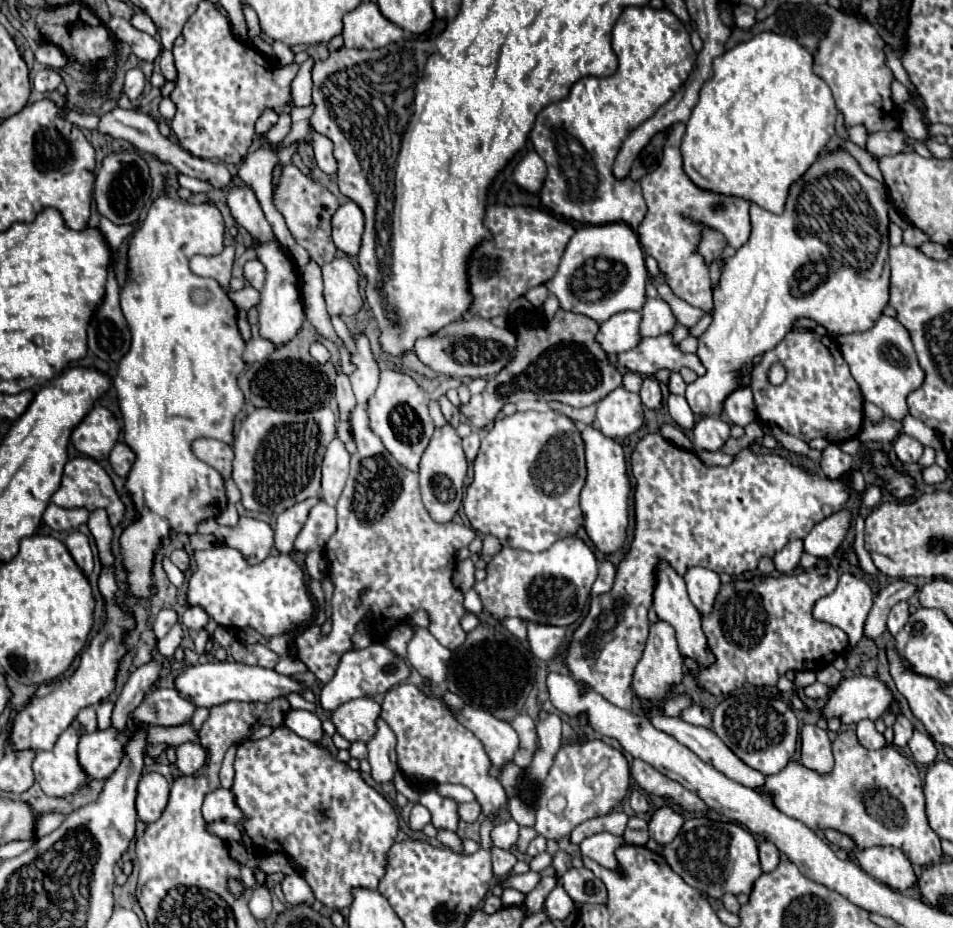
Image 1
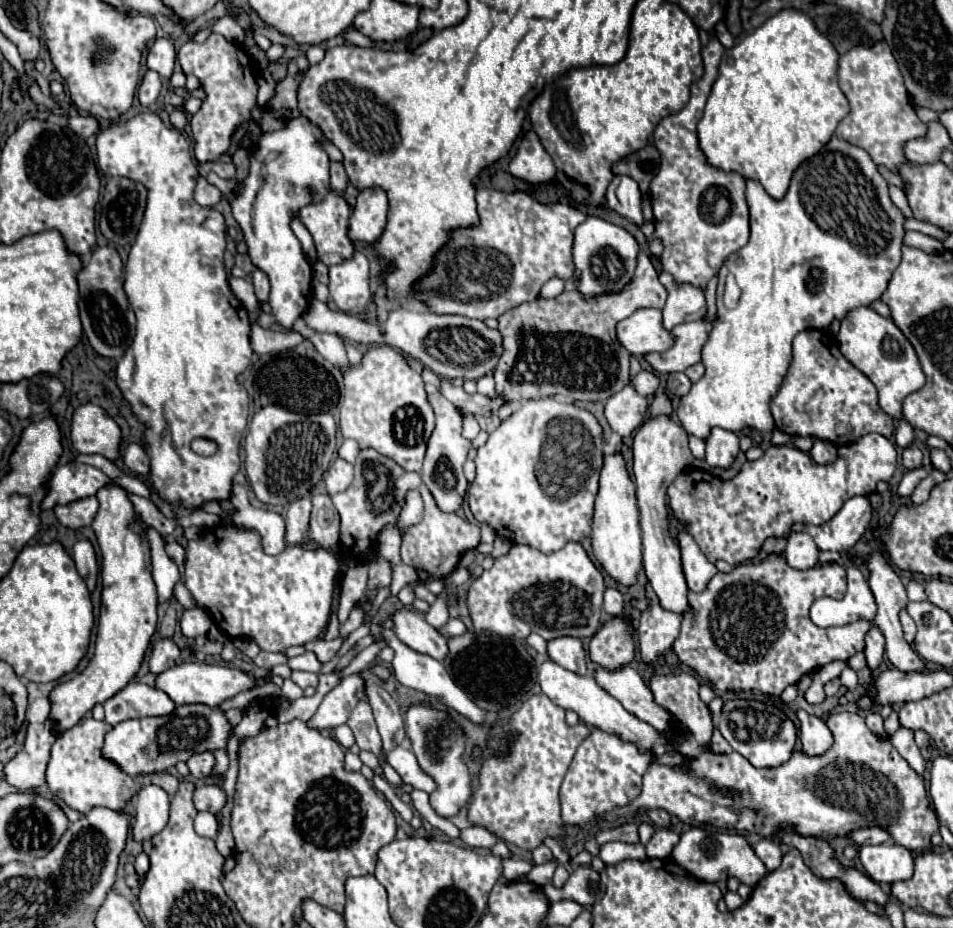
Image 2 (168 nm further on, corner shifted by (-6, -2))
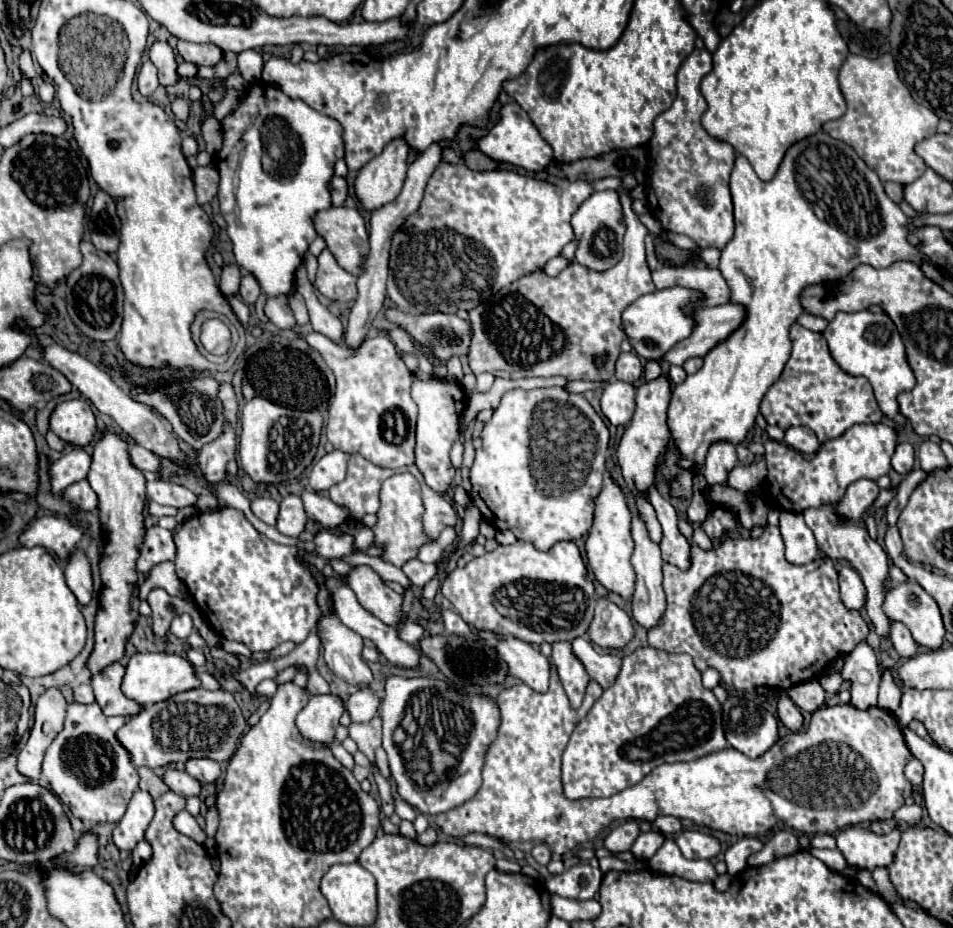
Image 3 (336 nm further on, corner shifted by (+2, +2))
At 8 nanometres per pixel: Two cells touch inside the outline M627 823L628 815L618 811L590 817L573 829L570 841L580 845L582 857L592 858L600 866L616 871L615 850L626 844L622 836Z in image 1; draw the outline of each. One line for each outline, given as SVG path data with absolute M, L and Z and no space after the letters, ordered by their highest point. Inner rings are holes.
M611 811L604 816L590 817L579 824L570 835L571 843L581 845L581 841L599 832L608 832L615 836L623 836L628 823L628 815L623 812Z
M599 832L581 841L580 853L582 857L592 858L592 860L598 862L600 866L611 871L616 871L618 868L615 850L625 844L622 836L615 836L608 832Z

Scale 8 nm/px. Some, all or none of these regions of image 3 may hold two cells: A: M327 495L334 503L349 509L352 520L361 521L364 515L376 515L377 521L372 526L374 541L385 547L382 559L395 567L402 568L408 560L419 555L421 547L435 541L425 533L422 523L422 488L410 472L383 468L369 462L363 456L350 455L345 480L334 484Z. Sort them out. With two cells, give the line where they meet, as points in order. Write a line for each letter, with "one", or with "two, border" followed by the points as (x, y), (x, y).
A: two, border (401, 470), (387, 477), (380, 485), (376, 514)

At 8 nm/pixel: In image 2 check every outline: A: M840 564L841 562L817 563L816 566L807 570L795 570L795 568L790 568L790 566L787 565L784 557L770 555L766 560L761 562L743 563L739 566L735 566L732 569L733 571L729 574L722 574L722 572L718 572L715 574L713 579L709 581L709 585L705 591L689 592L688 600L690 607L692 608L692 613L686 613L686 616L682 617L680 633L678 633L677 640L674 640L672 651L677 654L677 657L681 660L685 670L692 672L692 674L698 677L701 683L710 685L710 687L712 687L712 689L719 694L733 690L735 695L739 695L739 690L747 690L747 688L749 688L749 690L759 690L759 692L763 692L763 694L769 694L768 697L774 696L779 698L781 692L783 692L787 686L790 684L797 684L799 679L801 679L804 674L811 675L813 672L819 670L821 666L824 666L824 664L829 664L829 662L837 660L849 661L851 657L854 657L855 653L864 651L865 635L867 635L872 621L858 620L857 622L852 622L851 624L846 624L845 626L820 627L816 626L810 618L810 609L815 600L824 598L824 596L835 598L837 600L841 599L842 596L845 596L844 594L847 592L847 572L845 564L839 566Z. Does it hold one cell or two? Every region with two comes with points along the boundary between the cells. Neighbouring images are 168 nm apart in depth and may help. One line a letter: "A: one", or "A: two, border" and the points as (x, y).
A: one

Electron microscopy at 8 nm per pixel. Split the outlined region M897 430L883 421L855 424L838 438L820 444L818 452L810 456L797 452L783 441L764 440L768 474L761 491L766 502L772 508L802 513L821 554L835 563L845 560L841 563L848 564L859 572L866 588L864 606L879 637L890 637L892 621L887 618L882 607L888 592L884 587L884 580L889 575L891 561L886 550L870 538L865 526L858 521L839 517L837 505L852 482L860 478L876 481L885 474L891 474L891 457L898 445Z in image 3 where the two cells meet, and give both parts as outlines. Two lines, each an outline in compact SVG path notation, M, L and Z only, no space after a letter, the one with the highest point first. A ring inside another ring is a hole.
M880 423L855 424L838 438L820 444L814 455L803 455L784 442L765 439L767 478L761 491L770 507L788 512L803 513L808 508L820 508L843 499L847 488L865 478L877 480L891 474L891 457L896 450L897 430L893 426Z
M832 502L832 504L820 506L820 508L804 510L802 515L805 523L811 528L823 556L831 558L835 563L839 563L838 560L845 560L841 563L848 564L859 572L866 588L866 604L864 606L867 608L870 622L879 637L890 637L892 621L887 618L882 608L885 594L888 592L888 589L884 587L884 580L889 575L890 558L886 550L877 541L870 538L865 526L858 521L839 517L837 505L838 502Z

